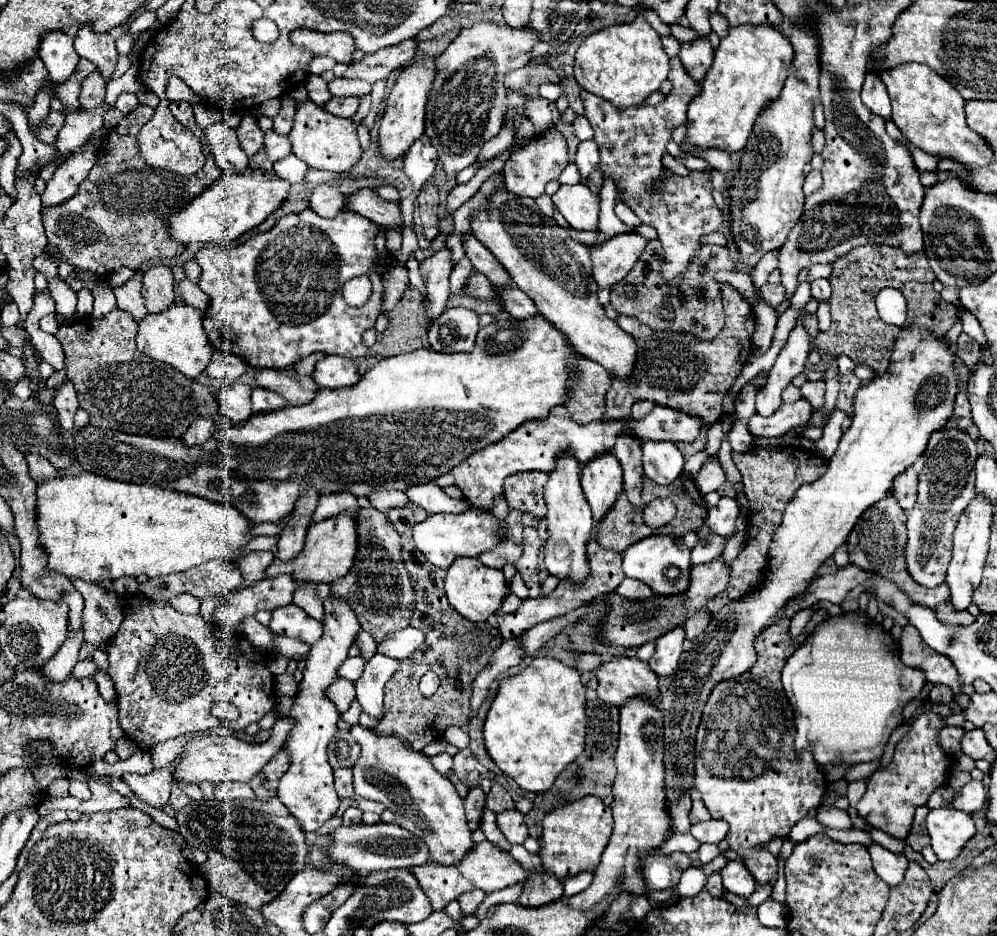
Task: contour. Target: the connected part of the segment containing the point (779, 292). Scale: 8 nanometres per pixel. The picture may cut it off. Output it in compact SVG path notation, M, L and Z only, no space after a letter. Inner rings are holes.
M774 270L768 278L768 282L762 286L762 296L766 298L766 302L770 302L772 306L780 306L784 300L784 286L780 284L780 274L778 270Z

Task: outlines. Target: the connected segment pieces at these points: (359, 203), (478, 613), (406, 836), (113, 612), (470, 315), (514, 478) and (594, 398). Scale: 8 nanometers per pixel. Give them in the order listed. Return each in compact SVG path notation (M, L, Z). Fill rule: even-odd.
M366 188L366 190L358 190L356 194L350 196L348 208L362 214L364 218L370 218L370 222L374 222L376 226L380 226L382 230L388 228L404 228L404 220L402 220L402 212L400 206L396 202L386 202L382 200L374 190Z
M456 558L454 566L450 566L446 574L444 586L446 586L446 598L452 604L452 608L472 622L486 622L488 616L500 610L502 600L508 594L504 574L500 570L484 566L478 558Z
M376 822L376 824L358 824L358 826L338 826L330 836L332 836L332 846L328 848L330 860L342 866L350 866L362 876L374 870L412 868L428 862L426 842L422 842L422 838L416 838L398 824Z
M74 580L76 590L84 598L84 638L86 642L100 644L108 642L122 624L124 598L114 592L106 592L98 584Z
M446 308L428 330L430 348L442 354L472 352L478 334L478 314L468 308Z
M522 472L512 474L504 482L504 498L510 508L532 512L536 518L546 516L546 502L544 502L544 486L548 476L542 472Z
M578 358L580 378L572 380L570 398L566 400L566 410L578 424L588 424L604 416L606 392L610 390L612 376L596 362Z

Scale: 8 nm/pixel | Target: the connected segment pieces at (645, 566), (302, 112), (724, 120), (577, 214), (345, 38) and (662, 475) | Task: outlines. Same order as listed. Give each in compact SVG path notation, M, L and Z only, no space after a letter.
M650 536L650 538L644 538L642 542L636 542L634 546L630 546L622 556L624 556L622 572L628 578L648 584L656 596L682 594L682 592L686 592L686 588L690 584L690 568L692 568L690 550L686 548L686 544L680 538Z
M304 102L298 106L294 116L294 126L290 130L290 142L294 156L304 160L310 168L326 172L338 172L338 174L348 172L360 160L362 154L356 134L356 124L348 118L326 114L326 110L322 110L314 102Z
M736 26L720 42L714 62L702 82L700 94L688 106L684 144L700 148L718 148L736 153L746 146L754 118L762 106L778 98L794 50L774 26Z
M586 184L560 186L552 196L556 208L566 218L568 226L574 230L598 230L600 196L592 192Z
M298 30L292 34L292 40L296 46L312 50L316 56L328 56L334 58L340 64L350 64L352 54L356 50L354 36L350 32L310 32L310 30Z
M644 442L644 474L656 484L672 484L682 474L684 456L672 442Z

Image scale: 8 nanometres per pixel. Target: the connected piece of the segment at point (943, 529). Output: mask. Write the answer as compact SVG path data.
M956 428L942 430L940 434L930 436L930 442L922 458L924 458L924 468L918 478L918 500L916 500L916 506L906 512L908 542L906 542L904 558L906 558L906 570L914 578L914 582L926 588L936 588L946 580L946 568L952 558L952 534L956 530L958 518L976 494L974 492L974 462L978 458L976 442L962 430L956 430Z

